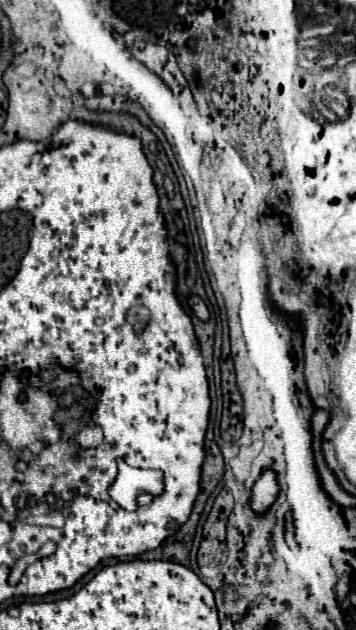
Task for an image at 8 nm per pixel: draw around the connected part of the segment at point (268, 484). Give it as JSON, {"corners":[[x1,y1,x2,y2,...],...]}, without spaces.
{"corners":[[265,465,259,473,259,479,253,483,251,489,251,511,257,517,267,515,269,507,275,503,277,495,279,495,279,487,277,487,277,471,273,469,273,465]]}

